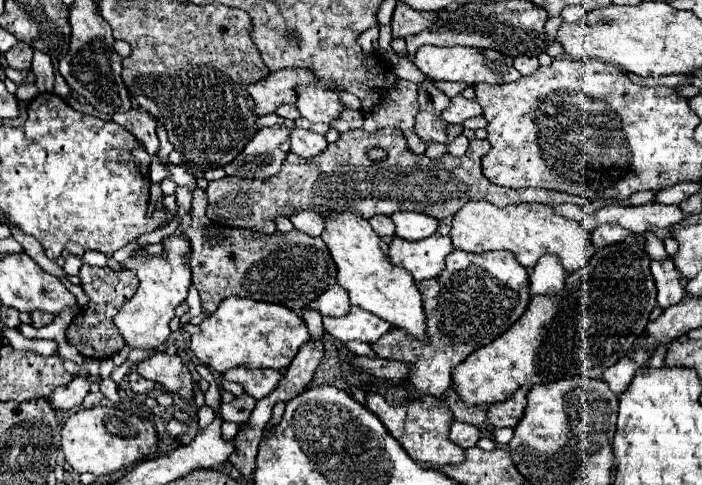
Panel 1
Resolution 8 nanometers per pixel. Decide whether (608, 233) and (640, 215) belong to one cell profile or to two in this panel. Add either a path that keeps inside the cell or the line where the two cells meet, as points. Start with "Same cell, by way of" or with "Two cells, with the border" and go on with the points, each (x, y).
Two cells, with the border (600, 225), (606, 223), (621, 225), (623, 226), (623, 228), (628, 228), (629, 230), (632, 230), (635, 233), (635, 235)

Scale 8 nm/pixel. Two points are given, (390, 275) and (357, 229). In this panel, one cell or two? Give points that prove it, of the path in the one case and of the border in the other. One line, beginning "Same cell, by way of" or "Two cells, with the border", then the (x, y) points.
Same cell, by way of (368, 257)

